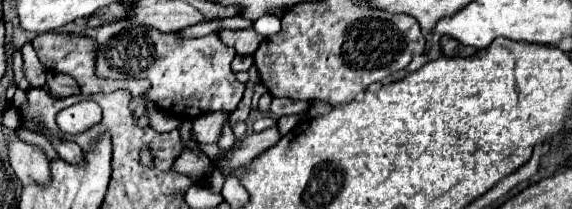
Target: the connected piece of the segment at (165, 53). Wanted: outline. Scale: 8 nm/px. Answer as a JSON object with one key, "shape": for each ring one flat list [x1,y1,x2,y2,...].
{"shape":[[129,25,117,35,113,35,105,45,97,47,95,59,95,75,97,77,147,77,151,81,151,91,143,101,153,101,161,109,175,113,177,119,195,119,209,111,225,111,233,113,243,97,245,85,237,81,235,73,231,71,231,61,235,57,235,49,227,47,219,39,219,31,213,31,205,37,181,37,177,33,161,33,155,27,145,25]]}

